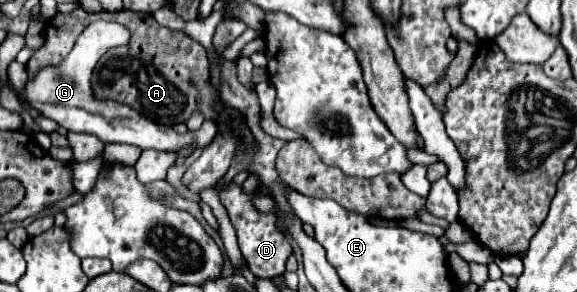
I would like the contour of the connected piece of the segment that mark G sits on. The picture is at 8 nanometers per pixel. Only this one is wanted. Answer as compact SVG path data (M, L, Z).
M93 22L89 24L83 34L77 38L73 50L59 66L47 66L41 68L35 80L29 80L25 90L21 92L21 98L27 100L35 110L39 110L43 116L59 122L61 128L71 132L87 132L97 136L101 142L109 144L135 144L143 150L159 150L159 152L181 152L185 148L189 150L205 150L215 134L217 124L205 120L203 126L197 132L177 134L169 126L161 126L155 122L149 122L147 118L141 118L135 110L129 110L129 106L117 106L115 102L97 102L91 96L91 68L95 66L95 60L99 60L109 48L115 48L117 44L125 44L127 36L121 32L123 26L115 22Z

